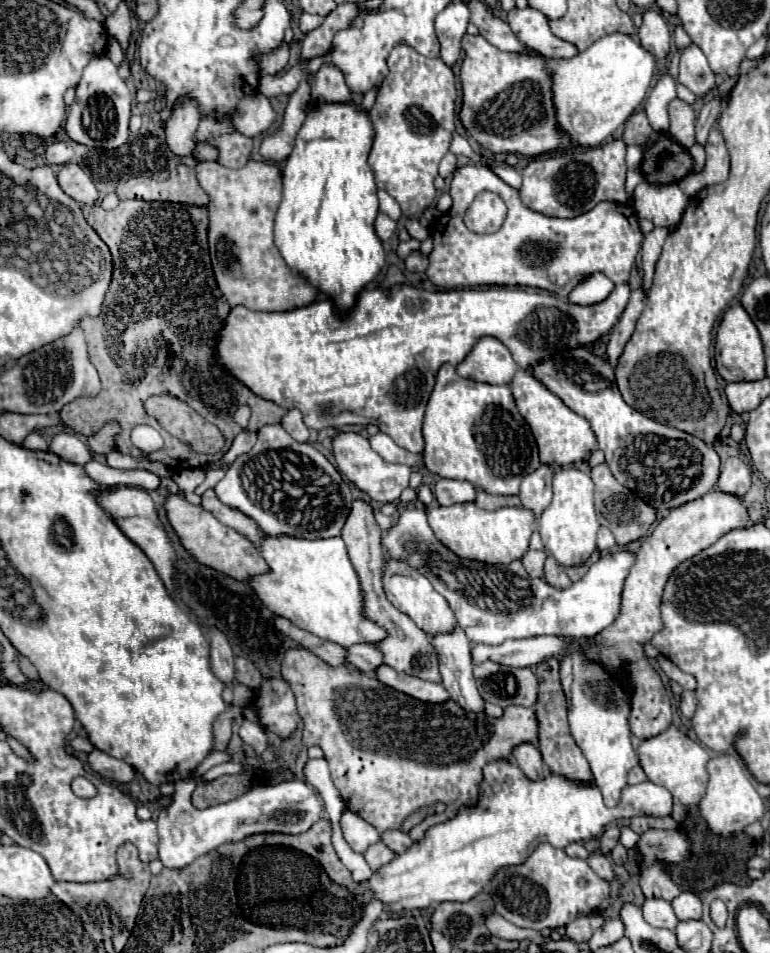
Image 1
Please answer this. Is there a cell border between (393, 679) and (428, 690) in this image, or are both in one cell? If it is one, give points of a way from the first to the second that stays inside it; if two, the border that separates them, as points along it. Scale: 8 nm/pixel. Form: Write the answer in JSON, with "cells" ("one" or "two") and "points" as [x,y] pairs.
{"cells":"one","points":[[410,688]]}

